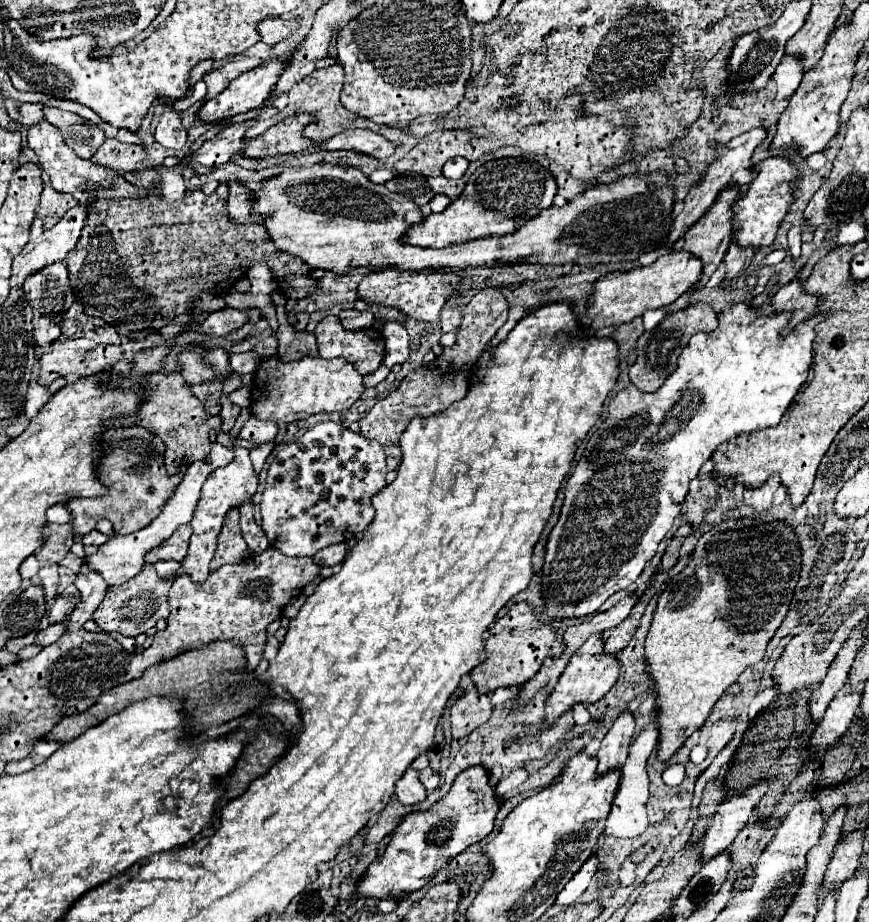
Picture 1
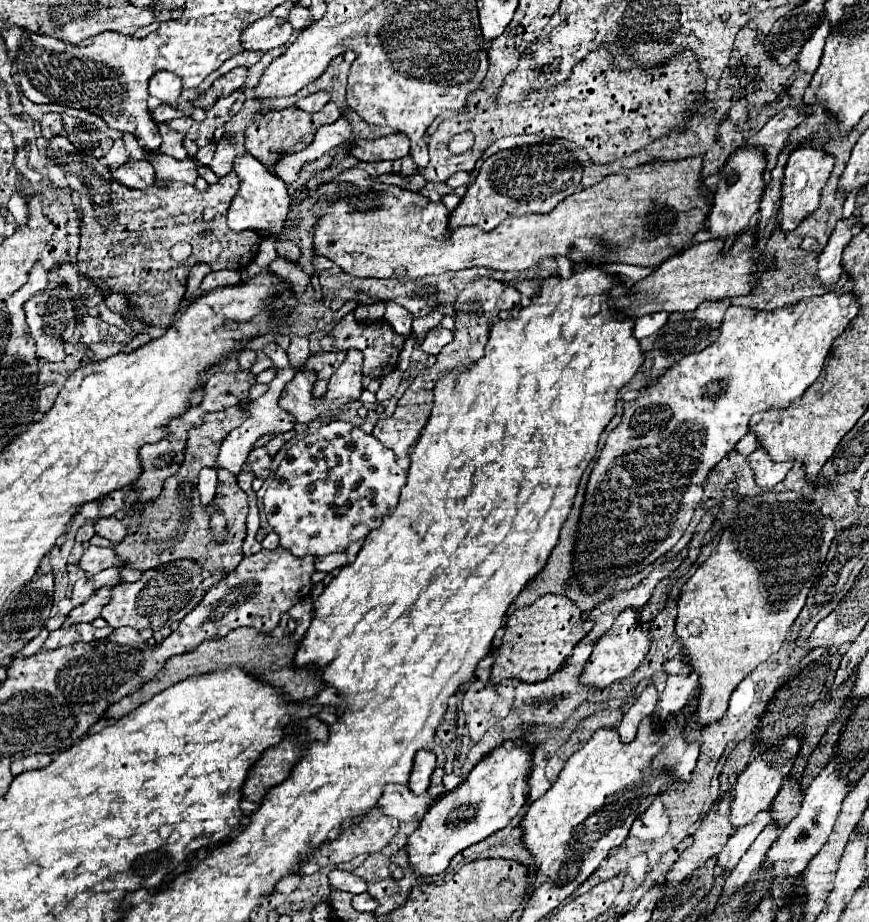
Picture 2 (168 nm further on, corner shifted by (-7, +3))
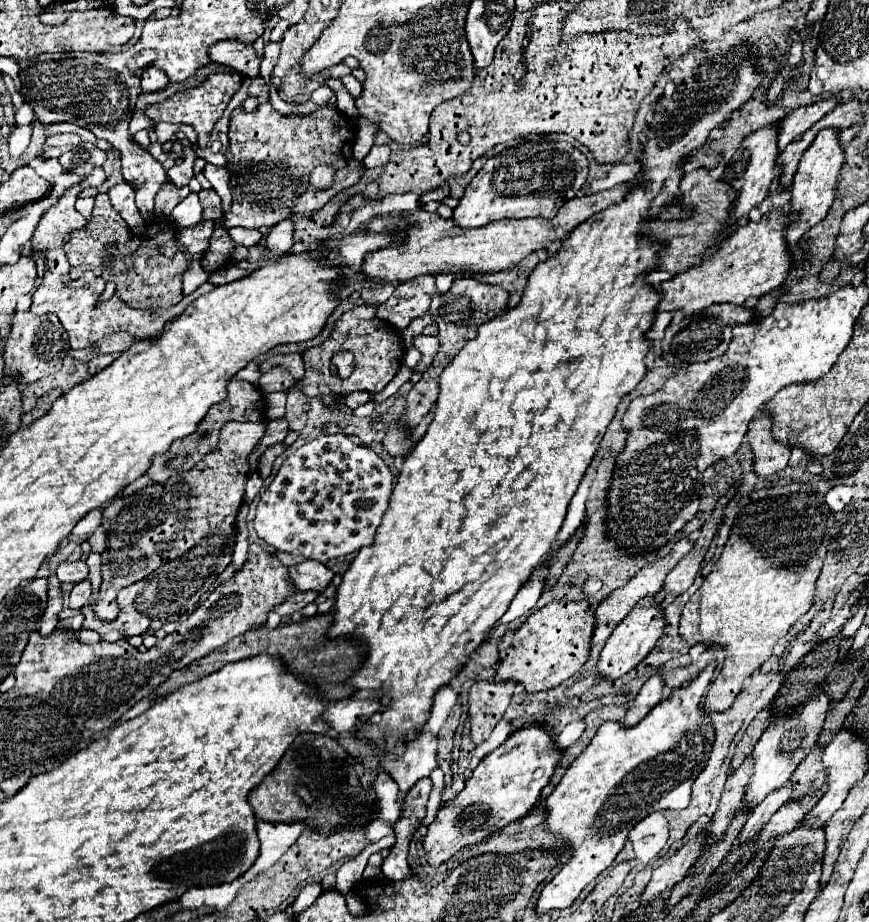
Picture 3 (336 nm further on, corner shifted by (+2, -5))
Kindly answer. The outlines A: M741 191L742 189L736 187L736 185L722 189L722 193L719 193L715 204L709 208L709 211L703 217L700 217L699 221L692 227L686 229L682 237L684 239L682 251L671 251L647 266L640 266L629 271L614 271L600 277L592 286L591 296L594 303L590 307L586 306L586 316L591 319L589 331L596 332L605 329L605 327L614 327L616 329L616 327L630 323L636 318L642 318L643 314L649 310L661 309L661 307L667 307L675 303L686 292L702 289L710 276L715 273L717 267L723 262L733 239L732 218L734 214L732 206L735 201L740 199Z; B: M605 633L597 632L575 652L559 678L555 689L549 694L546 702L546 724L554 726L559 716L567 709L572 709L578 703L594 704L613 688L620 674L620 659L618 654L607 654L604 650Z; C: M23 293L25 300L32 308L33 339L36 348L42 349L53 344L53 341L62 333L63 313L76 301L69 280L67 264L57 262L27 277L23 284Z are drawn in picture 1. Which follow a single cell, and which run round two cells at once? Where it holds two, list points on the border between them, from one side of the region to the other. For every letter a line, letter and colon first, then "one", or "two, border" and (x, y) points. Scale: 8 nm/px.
A: two, border (683, 250), (688, 250), (701, 262), (701, 276), (691, 288), (692, 290)
B: one
C: one

